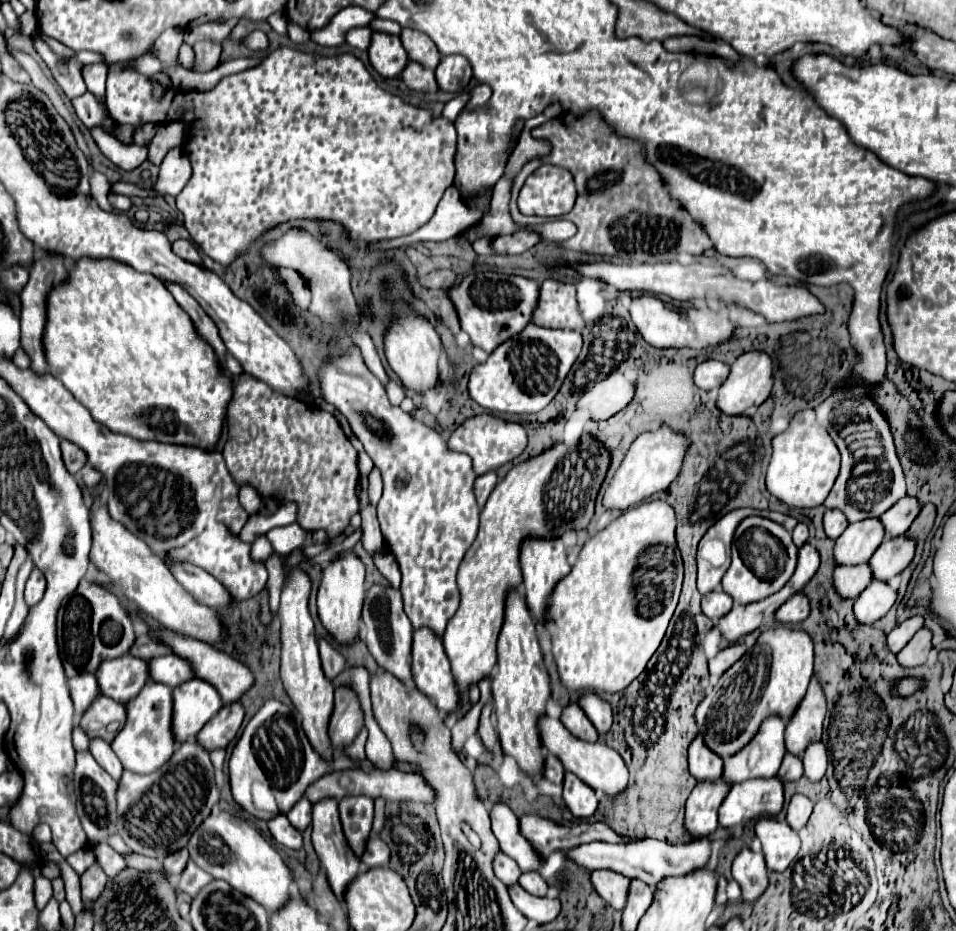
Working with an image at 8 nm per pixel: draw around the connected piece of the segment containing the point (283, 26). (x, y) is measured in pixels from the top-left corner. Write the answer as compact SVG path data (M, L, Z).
M273 13L269 15L269 25L273 31L277 31L279 35L287 37L287 21L285 21L285 15L283 13Z

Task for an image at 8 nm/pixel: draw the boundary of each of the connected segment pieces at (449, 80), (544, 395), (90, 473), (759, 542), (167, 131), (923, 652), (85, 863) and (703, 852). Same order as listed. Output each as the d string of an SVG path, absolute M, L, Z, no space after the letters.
M461 55L441 57L441 61L435 69L435 77L437 77L437 83L443 91L451 91L451 93L463 91L471 81L469 61Z
M491 271L469 273L459 283L459 287L451 291L451 297L453 297L453 303L461 319L461 329L471 337L471 343L491 353L483 365L477 365L471 371L471 377L469 377L471 399L493 413L519 413L521 415L521 413L543 411L551 403L551 399L559 393L567 373L571 371L573 363L577 361L581 353L581 347L583 347L581 333L569 331L569 329L545 329L545 327L537 327L531 323L533 309L537 307L537 301L539 301L539 283L527 277L501 275L501 273L491 273Z
M87 463L81 471L83 471L83 481L85 481L85 485L87 485L87 487L95 487L95 485L99 483L101 473L99 473L97 469L93 469L89 463Z
M747 517L737 527L733 539L733 563L723 577L723 591L741 605L761 601L783 589L783 585L791 579L795 565L797 565L797 547L791 541L791 533L769 519Z
M165 123L159 127L157 135L151 139L149 143L149 159L159 165L165 157L165 153L175 147L175 145L181 145L183 143L183 137L185 137L185 125L183 123Z
M921 629L913 639L897 653L897 663L901 667L919 667L925 663L927 655L931 651L931 633L927 629Z
M79 849L77 853L73 853L73 855L67 857L67 863L75 869L77 875L83 875L83 871L85 871L87 867L91 867L91 863L95 861L95 857L93 857L93 855L87 855L87 853L89 853L87 849Z
M643 839L637 843L629 843L629 845L615 845L615 843L585 843L585 845L577 845L573 849L563 851L563 857L573 861L575 865L583 867L583 869L611 869L615 873L621 873L629 879L637 877L641 881L645 881L647 885L655 885L657 881L661 881L667 875L689 875L697 869L703 869L711 857L711 841L709 839L699 839L699 841L691 841L691 843L681 843L681 845L669 845L657 839Z

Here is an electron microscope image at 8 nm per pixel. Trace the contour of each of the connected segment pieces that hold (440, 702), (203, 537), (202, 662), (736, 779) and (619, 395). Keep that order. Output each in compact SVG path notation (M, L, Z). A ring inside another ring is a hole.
M415 629L413 631L413 647L411 647L411 673L413 673L413 681L417 685L417 689L421 689L435 705L439 711L447 713L447 715L455 715L461 717L471 703L467 701L463 707L457 707L457 689L453 685L453 675L451 675L451 667L447 661L447 655L443 651L443 643L439 637L435 637L435 633L431 629Z
M215 523L209 525L201 535L197 535L195 539L191 539L187 545L183 547L175 547L169 549L165 553L165 565L171 569L173 565L183 565L183 563L191 563L197 565L201 569L205 569L207 573L211 573L223 587L227 587L227 591L233 595L235 601L245 601L251 599L253 595L257 595L265 583L267 583L267 569L261 561L255 561L251 557L251 545L241 541L239 535L233 535L225 525Z
M147 619L147 623L153 629L155 637L161 637L161 641L169 641L169 645L173 645L173 653L177 653L179 657L185 657L187 661L191 661L191 665L195 667L197 677L209 681L219 691L219 695L221 695L221 699L223 699L225 705L231 705L231 703L239 701L253 687L253 681L255 681L253 673L239 659L235 659L235 657L231 657L231 655L227 655L227 653L223 653L223 651L219 651L219 649L215 649L215 647L211 647L207 643L201 643L201 641L197 641L193 637L177 635L173 631L161 627L153 619Z
M767 717L753 741L745 749L741 749L741 753L725 759L721 779L727 785L735 785L747 779L775 777L785 755L783 733L785 721L777 717Z
M599 381L577 401L577 409L587 409L593 421L603 421L623 409L633 397L633 381Z

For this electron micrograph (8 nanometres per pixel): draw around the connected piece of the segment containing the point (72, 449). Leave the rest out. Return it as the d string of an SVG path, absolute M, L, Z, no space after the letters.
M61 441L61 453L63 453L63 461L69 473L77 473L87 463L85 451L73 445L71 441Z

